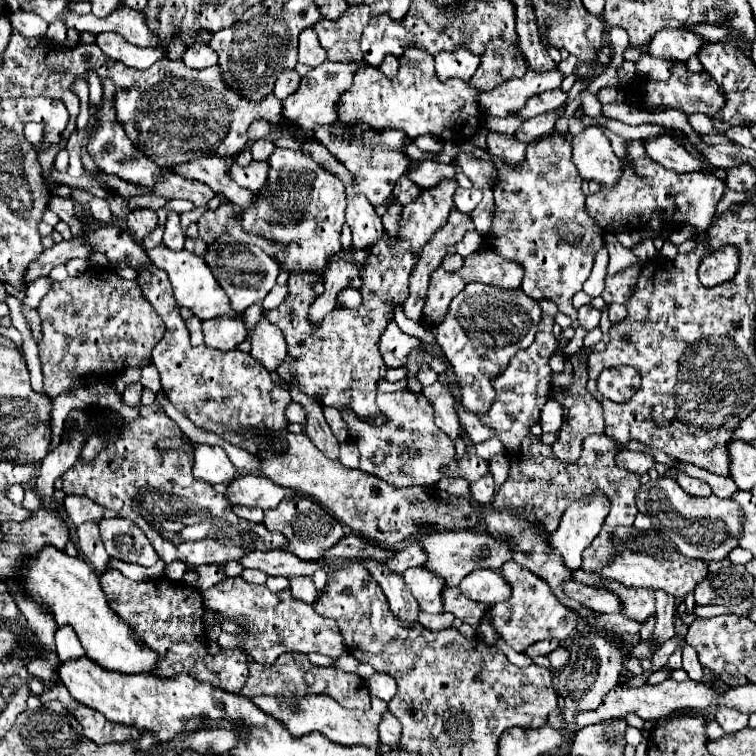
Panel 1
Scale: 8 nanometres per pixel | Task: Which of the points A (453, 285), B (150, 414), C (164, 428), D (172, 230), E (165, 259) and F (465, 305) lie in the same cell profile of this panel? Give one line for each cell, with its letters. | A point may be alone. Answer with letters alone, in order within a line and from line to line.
A
B C
D
E
F

